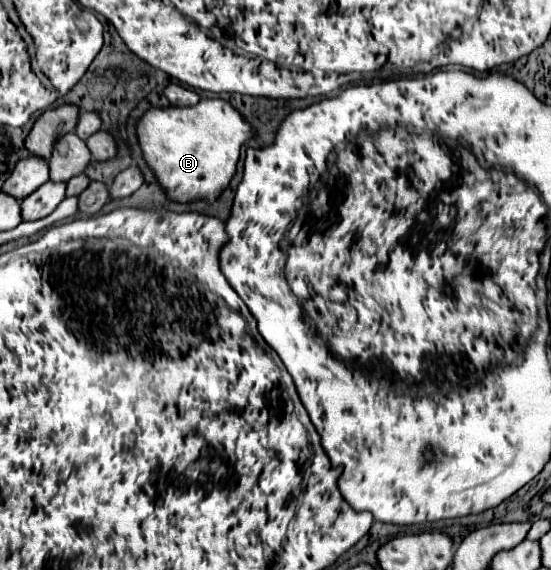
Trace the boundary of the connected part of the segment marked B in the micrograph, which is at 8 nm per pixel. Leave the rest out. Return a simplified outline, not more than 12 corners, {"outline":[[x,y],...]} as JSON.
{"outline":[[220,98],[138,123],[168,197],[214,201],[248,125]]}

